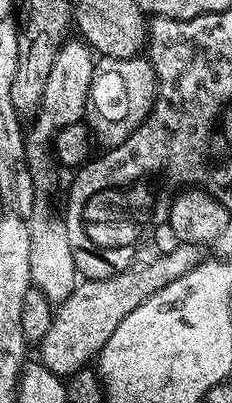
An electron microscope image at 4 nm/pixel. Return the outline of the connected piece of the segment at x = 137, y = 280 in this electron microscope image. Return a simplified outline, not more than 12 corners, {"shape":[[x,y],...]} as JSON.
{"shape":[[182,243],[141,267],[84,279],[53,310],[38,362],[89,366],[142,301],[206,258]]}

